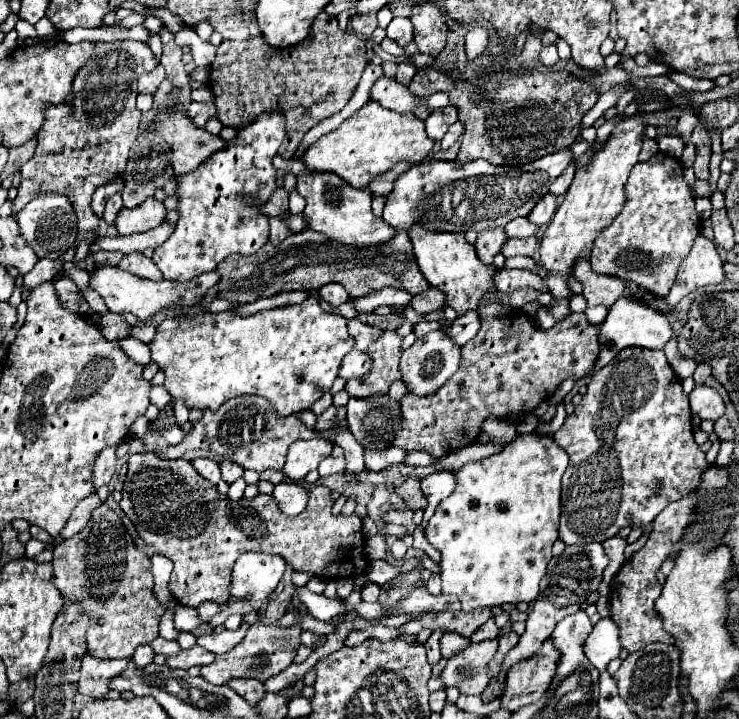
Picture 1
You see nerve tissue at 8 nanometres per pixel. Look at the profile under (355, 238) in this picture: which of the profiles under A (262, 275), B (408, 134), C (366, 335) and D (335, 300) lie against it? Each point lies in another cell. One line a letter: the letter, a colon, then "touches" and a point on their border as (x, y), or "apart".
A: touches (347, 245)
B: touches (336, 175)
C: apart
D: apart

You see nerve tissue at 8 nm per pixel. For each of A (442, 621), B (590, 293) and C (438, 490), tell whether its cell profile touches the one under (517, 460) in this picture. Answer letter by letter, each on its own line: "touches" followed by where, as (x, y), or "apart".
A: touches (474, 609)
B: apart
C: touches (443, 499)

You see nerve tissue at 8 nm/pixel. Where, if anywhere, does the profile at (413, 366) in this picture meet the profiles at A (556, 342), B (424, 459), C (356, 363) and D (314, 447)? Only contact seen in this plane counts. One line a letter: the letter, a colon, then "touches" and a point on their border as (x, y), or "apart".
A: touches (444, 382)
B: apart
C: apart
D: apart

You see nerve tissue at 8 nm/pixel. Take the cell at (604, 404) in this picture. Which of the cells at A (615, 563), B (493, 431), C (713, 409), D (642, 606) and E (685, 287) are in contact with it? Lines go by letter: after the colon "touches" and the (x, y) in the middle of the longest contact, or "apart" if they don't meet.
A: touches (609, 537)
B: apart
C: touches (689, 406)
D: touches (668, 505)
E: apart

